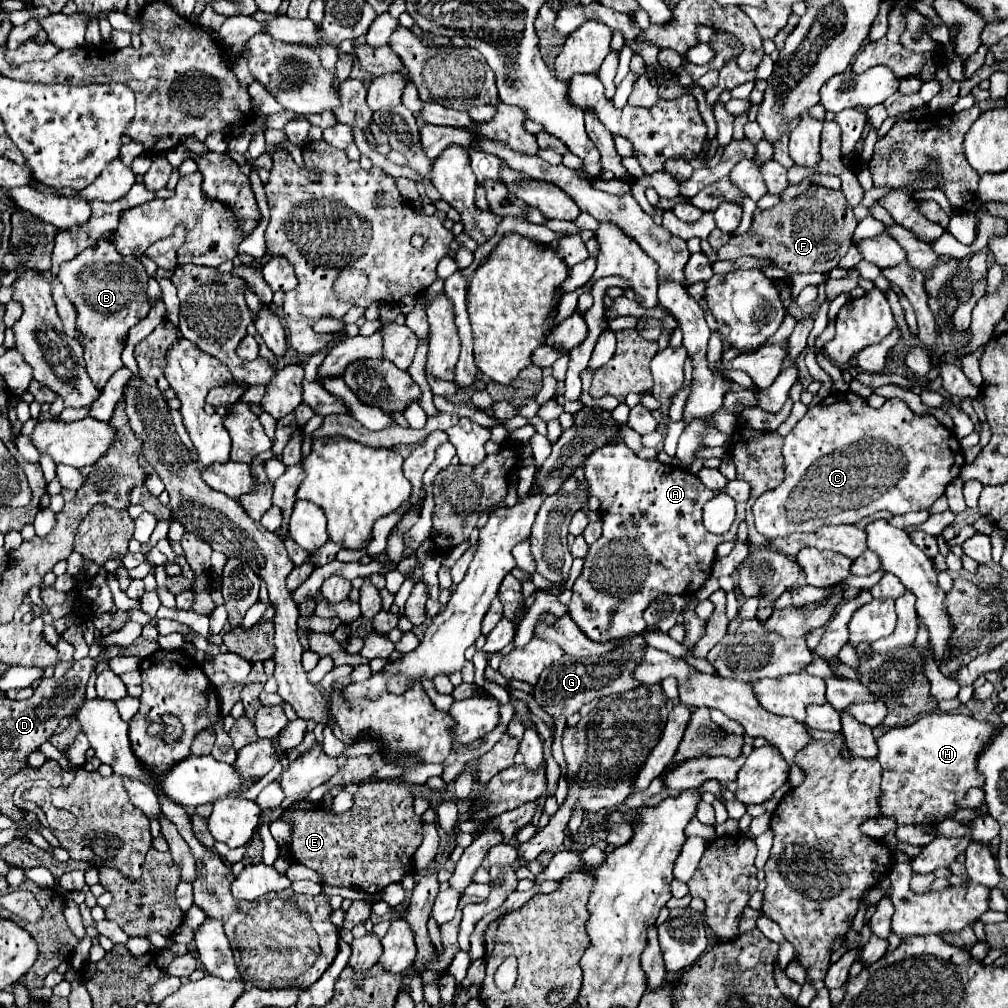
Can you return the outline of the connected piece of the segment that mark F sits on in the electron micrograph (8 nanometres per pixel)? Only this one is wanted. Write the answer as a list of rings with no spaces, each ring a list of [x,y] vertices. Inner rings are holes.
[[[811,186],[791,202],[779,202],[777,206],[753,216],[751,228],[741,236],[731,236],[727,244],[717,250],[719,260],[757,256],[773,258],[787,274],[795,272],[821,272],[827,274],[839,264],[851,246],[857,220],[843,190],[827,190],[823,186]]]

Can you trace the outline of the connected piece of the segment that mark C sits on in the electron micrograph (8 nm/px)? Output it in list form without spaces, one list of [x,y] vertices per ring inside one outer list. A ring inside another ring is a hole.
[[[833,392],[819,404],[811,406],[797,426],[785,436],[783,458],[785,480],[777,488],[759,496],[753,504],[755,528],[765,538],[783,538],[793,532],[811,534],[821,526],[855,524],[857,520],[879,510],[905,514],[911,510],[931,508],[931,504],[943,494],[945,486],[965,464],[959,440],[953,434],[951,452],[951,430],[933,414],[917,416],[907,408],[905,402],[897,398],[887,400],[881,408],[871,408],[865,398],[853,392]]]

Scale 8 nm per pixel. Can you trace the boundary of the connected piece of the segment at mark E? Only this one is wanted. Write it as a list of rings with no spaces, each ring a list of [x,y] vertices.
[[[365,780],[365,782],[361,782],[361,784],[359,784],[359,790],[357,790],[357,794],[355,794],[355,804],[353,804],[353,808],[347,810],[347,812],[343,812],[343,814],[337,814],[337,816],[335,816],[335,814],[329,814],[329,812],[323,810],[323,808],[321,808],[321,810],[287,810],[287,812],[283,812],[281,818],[293,826],[289,850],[291,850],[295,862],[305,864],[307,868],[315,870],[315,872],[323,878],[323,884],[329,884],[329,886],[357,886],[357,888],[363,888],[363,890],[365,890],[367,894],[371,894],[371,896],[383,892],[391,882],[401,882],[401,880],[403,880],[403,876],[409,872],[409,868],[413,868],[413,852],[419,848],[421,838],[423,838],[423,836],[421,836],[421,818],[415,816],[415,812],[413,812],[413,786],[409,786],[409,784],[399,784],[399,782],[395,782],[395,780],[381,780],[381,782],[377,782],[377,780]]]

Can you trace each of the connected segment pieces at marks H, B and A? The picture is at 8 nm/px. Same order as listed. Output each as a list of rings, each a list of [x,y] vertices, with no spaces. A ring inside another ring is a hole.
[[[927,714],[917,722],[901,728],[891,728],[877,738],[877,760],[883,766],[883,780],[881,780],[881,798],[879,798],[879,812],[881,816],[895,818],[897,826],[907,824],[927,824],[937,826],[945,818],[957,812],[957,802],[961,802],[969,788],[983,786],[981,774],[975,770],[975,758],[983,750],[985,742],[989,742],[991,734],[997,732],[999,726],[991,722],[979,722],[969,716],[961,714]]]
[[[101,238],[73,260],[61,264],[59,282],[65,286],[65,294],[77,310],[77,340],[85,350],[87,374],[97,390],[103,390],[111,374],[123,368],[121,352],[129,328],[143,320],[151,308],[147,300],[147,270],[139,258],[117,254],[117,250]]]
[[[609,444],[595,450],[585,462],[587,494],[601,500],[601,520],[603,534],[597,542],[589,546],[585,556],[583,572],[573,584],[573,598],[569,604],[569,614],[593,638],[595,642],[609,642],[609,638],[631,638],[643,632],[645,620],[643,610],[657,594],[681,594],[693,596],[705,580],[711,576],[715,564],[715,550],[721,542],[733,540],[739,524],[745,520],[745,504],[749,500],[749,484],[743,480],[727,482],[725,490],[737,502],[737,518],[727,534],[711,534],[703,526],[703,506],[715,498],[717,492],[709,490],[695,474],[673,464],[661,464],[657,460],[643,460],[625,444]]]

